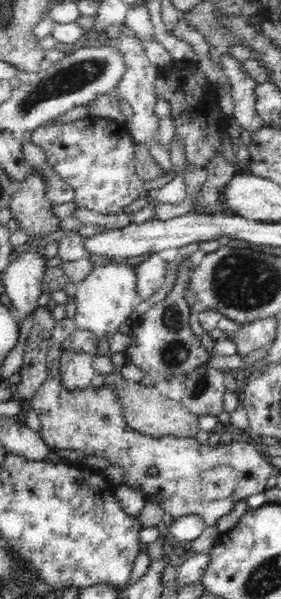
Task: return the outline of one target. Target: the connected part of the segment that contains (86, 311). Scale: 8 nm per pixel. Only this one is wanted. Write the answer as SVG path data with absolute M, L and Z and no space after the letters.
M118 259L115 264L95 267L94 271L77 285L73 297L77 306L73 318L76 330L88 330L94 334L94 342L97 344L95 353L100 355L110 354L110 337L125 330L130 322L132 310L141 303L137 293L136 266L129 266L123 262L126 262L126 259Z

